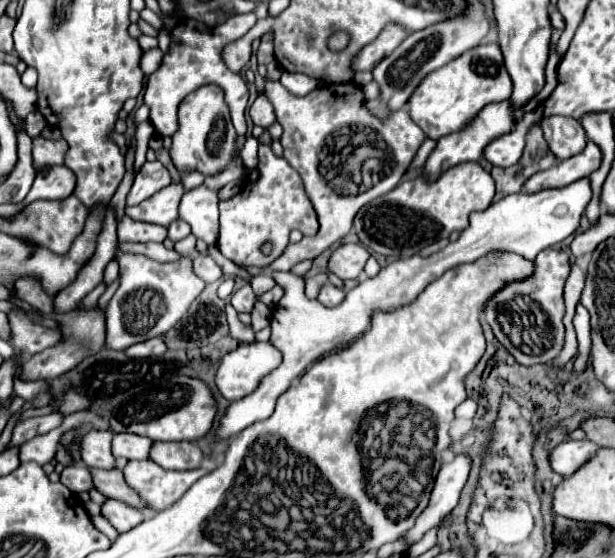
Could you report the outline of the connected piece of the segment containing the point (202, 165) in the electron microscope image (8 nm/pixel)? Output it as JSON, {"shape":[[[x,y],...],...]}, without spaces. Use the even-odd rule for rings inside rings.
{"shape":[[[201,86],[195,94],[189,94],[179,106],[179,130],[171,136],[169,156],[181,176],[189,172],[201,172],[213,176],[223,172],[237,156],[237,134],[229,116],[229,108],[219,86]]]}

